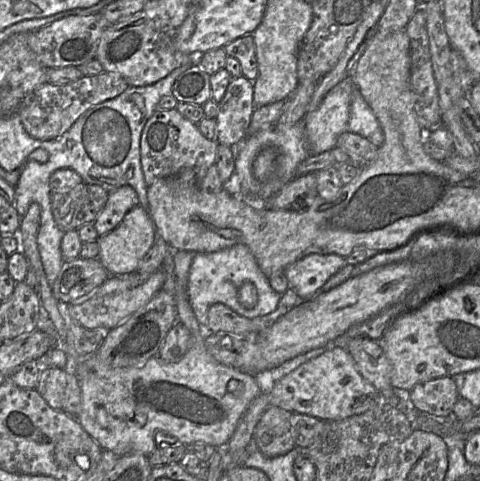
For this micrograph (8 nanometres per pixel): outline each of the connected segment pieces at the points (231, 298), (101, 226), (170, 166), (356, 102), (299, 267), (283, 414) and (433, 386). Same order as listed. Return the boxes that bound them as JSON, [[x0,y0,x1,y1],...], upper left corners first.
[[188,244,282,333],[94,185,139,236],[140,108,224,193],[347,86,384,148],[284,253,346,300],[253,406,296,458],[409,377,459,417]]

